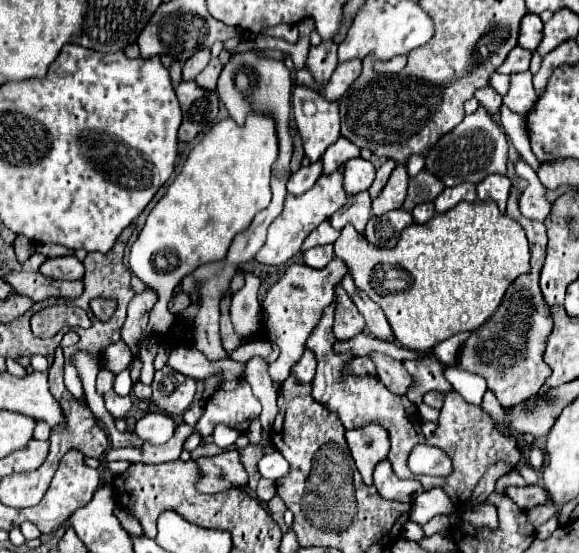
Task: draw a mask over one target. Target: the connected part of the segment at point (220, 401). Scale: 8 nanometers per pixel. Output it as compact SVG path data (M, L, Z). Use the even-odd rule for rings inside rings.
M247 380L225 382L221 390L211 400L207 400L205 412L197 422L195 430L201 436L211 436L213 428L223 422L227 426L241 428L241 432L245 432L249 424L243 422L257 418L257 414L259 414L257 398L253 396L253 390L247 384Z

